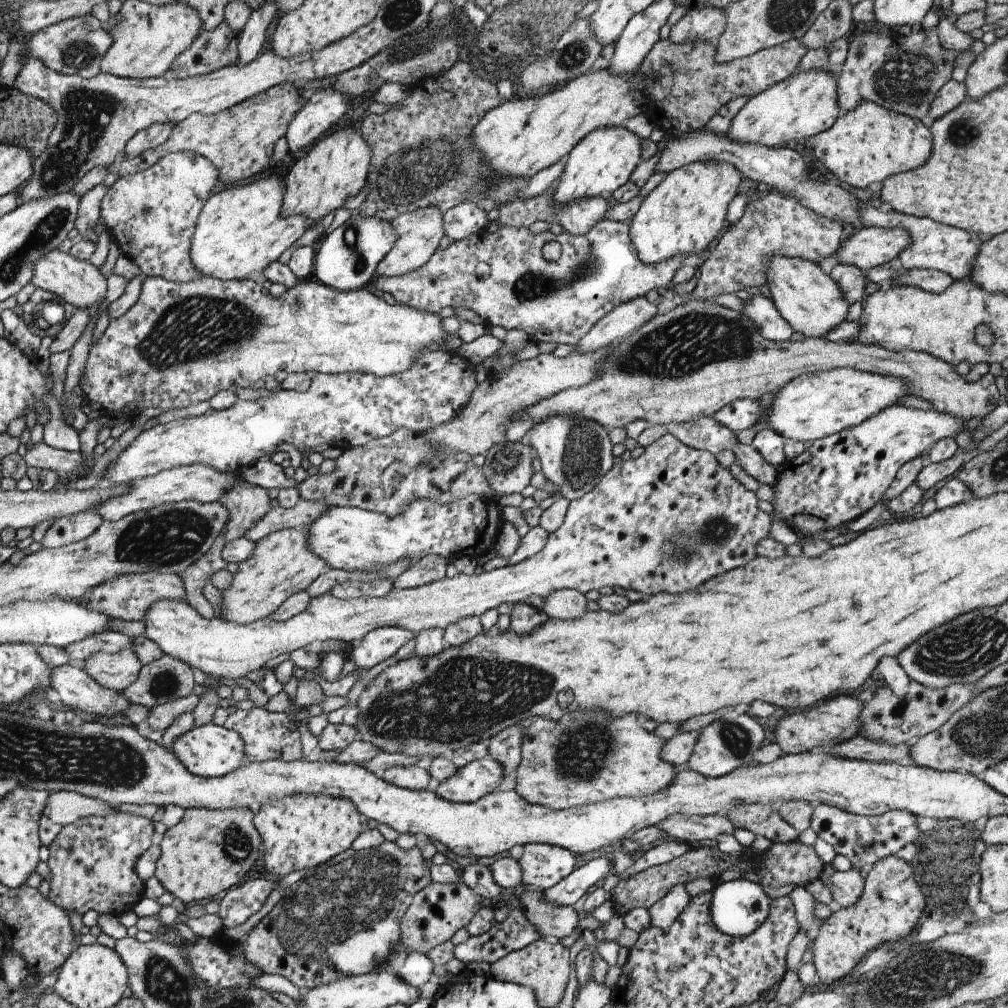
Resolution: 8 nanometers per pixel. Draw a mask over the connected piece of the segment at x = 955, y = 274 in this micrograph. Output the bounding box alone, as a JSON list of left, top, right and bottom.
[859,200,984,281]

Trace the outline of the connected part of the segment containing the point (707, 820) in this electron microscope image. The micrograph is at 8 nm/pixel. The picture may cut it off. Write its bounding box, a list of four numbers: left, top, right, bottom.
[656,815,736,843]

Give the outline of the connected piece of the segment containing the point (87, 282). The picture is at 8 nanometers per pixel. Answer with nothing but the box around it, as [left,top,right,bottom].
[31,248,107,310]

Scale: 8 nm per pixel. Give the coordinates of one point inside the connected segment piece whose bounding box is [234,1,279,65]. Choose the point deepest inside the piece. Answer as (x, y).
(251, 43)

